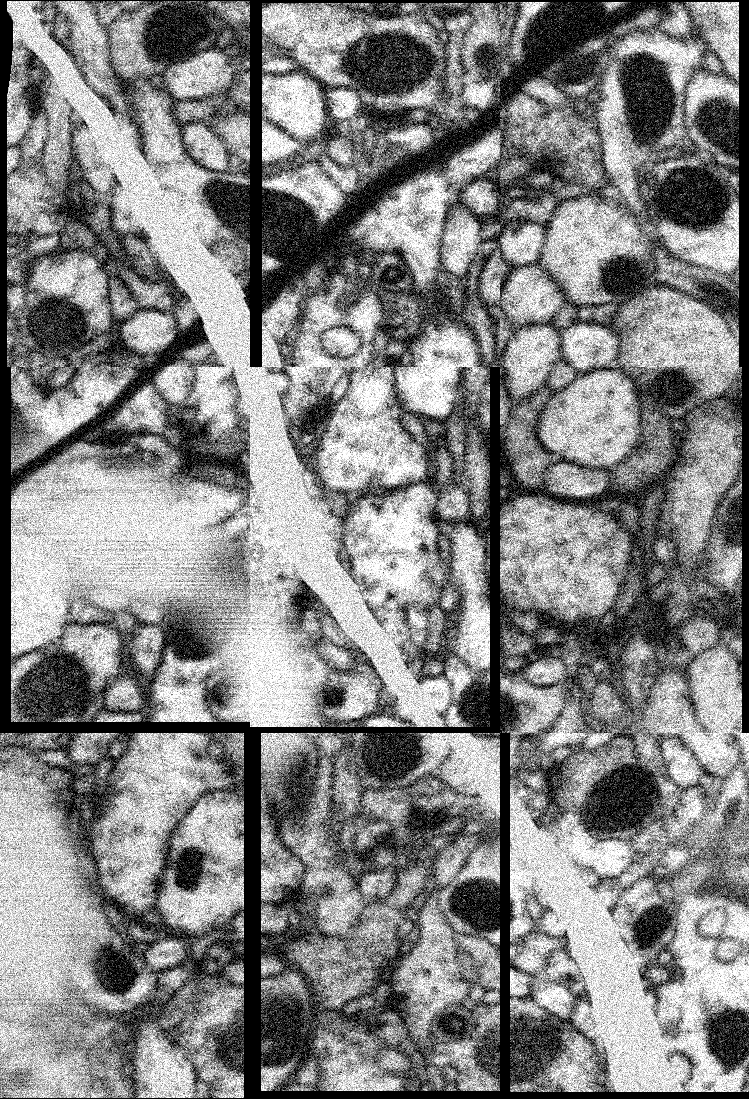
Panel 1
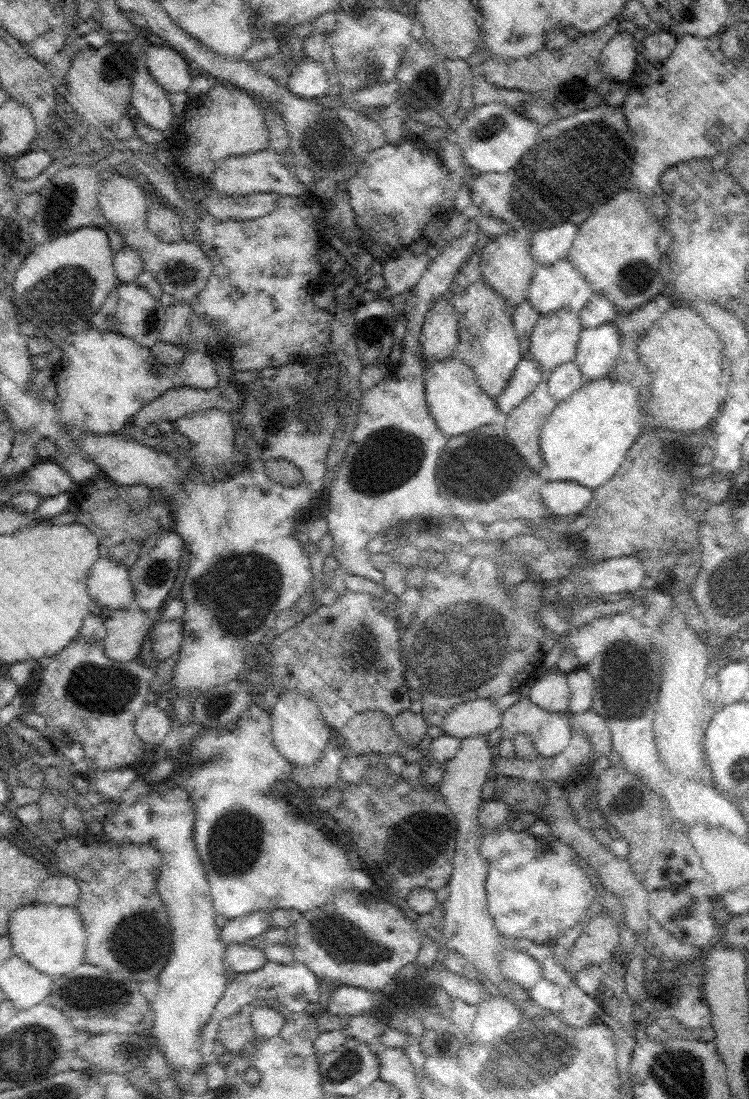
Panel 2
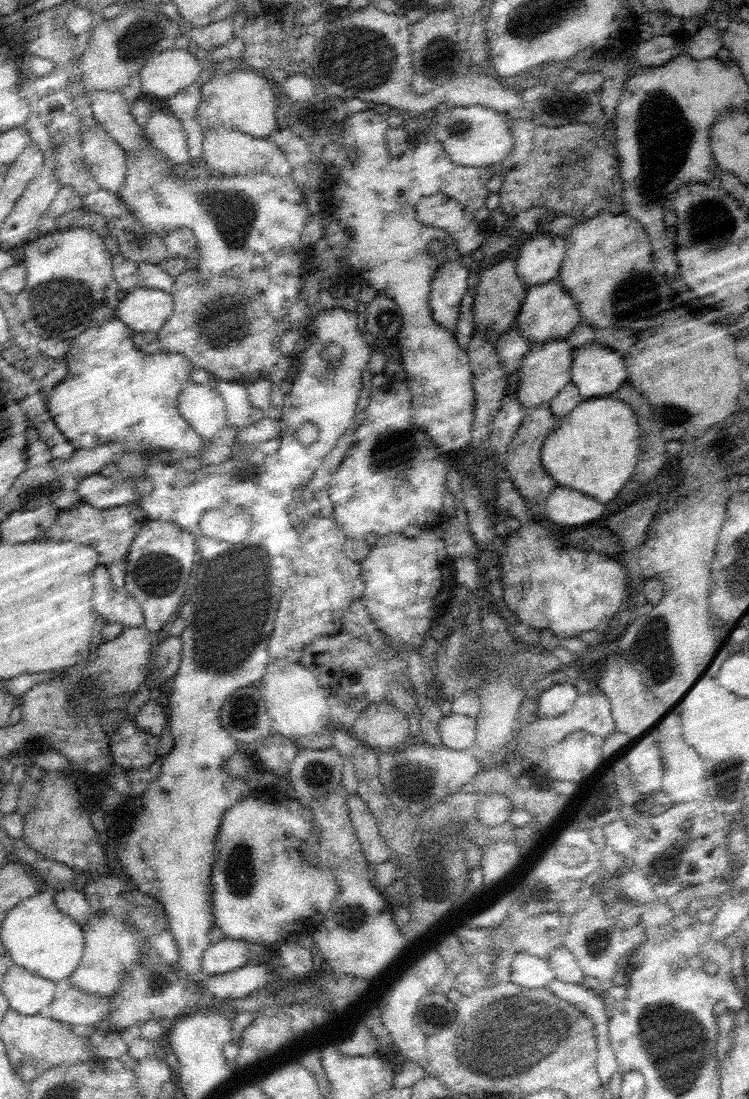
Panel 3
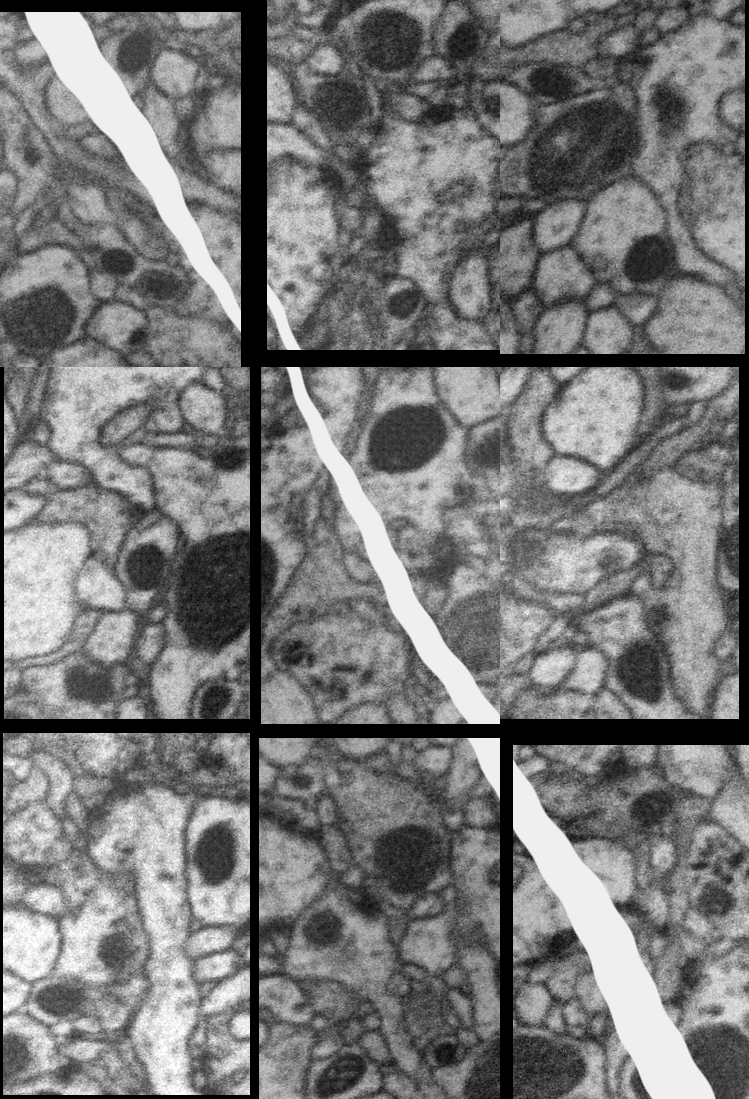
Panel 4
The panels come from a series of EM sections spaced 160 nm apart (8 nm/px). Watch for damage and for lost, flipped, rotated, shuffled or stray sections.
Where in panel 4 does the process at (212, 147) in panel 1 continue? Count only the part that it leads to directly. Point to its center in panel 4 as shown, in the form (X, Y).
(159, 112)

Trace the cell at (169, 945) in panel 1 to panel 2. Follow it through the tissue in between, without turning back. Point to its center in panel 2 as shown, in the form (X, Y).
(239, 930)

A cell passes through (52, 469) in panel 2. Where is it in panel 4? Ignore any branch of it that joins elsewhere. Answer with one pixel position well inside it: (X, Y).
(64, 476)

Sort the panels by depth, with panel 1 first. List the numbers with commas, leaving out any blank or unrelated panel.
1, 3, 4, 2

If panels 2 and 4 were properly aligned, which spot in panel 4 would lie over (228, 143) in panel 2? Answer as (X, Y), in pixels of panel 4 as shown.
(228, 149)

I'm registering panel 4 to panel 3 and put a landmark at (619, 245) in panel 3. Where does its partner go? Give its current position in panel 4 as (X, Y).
(628, 214)

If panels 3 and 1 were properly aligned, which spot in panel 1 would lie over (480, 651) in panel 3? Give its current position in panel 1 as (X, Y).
(464, 619)

